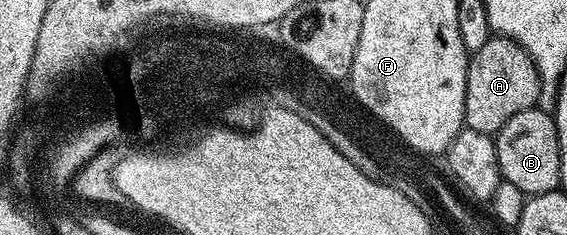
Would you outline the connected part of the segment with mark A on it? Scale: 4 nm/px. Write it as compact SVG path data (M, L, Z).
M493 36L487 41L485 48L470 55L463 113L466 129L494 136L505 124L505 120L509 120L509 116L517 116L517 112L532 109L539 101L539 73L531 57L517 42Z

